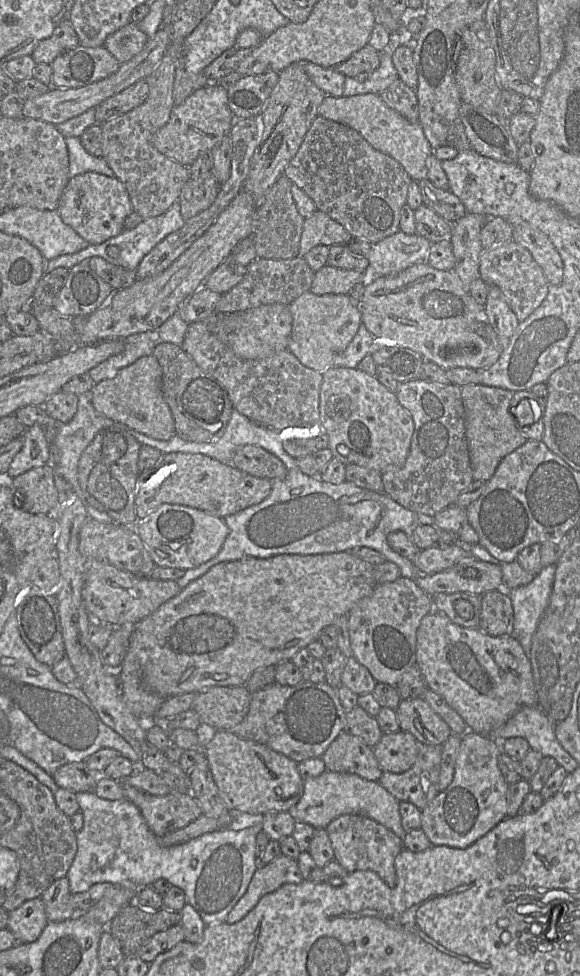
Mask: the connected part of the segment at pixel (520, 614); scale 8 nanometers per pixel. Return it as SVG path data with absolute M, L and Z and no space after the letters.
M555 565L543 566L529 584L508 590L514 611L511 635L519 641L527 657L532 636L549 605L555 571Z

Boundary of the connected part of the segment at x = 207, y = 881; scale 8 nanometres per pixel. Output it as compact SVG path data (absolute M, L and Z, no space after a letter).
M93 791L76 793L79 812L83 815L83 827L76 833L77 852L67 872L72 894L85 892L97 883L131 885L137 889L150 887L158 879L166 879L172 886L180 888L189 903L201 916L205 925L225 922L229 912L247 891L249 883L259 867L256 857L256 836L262 831L261 817L251 827L233 825L206 833L186 843L163 846L149 829L139 808L130 800L105 800Z

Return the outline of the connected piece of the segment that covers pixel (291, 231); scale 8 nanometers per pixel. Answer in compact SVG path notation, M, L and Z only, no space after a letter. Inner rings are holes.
M280 176L258 204L253 219L252 237L259 258L287 260L299 256L305 219L297 210L291 193L292 185L292 181L286 176Z

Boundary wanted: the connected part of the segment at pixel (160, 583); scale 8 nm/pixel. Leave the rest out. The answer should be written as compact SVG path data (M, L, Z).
M90 563L87 570L82 598L91 618L101 624L116 627L136 624L161 604L176 596L181 588L175 580L153 579L134 575L109 563Z

